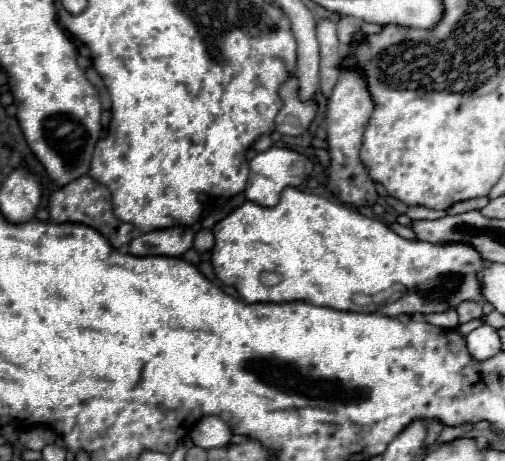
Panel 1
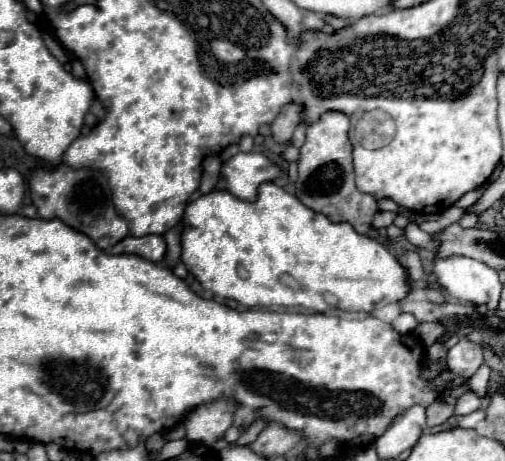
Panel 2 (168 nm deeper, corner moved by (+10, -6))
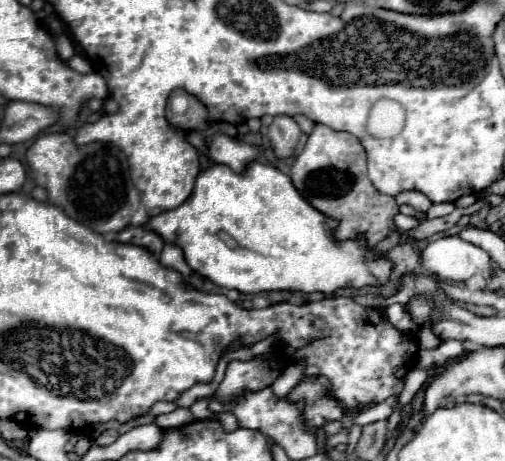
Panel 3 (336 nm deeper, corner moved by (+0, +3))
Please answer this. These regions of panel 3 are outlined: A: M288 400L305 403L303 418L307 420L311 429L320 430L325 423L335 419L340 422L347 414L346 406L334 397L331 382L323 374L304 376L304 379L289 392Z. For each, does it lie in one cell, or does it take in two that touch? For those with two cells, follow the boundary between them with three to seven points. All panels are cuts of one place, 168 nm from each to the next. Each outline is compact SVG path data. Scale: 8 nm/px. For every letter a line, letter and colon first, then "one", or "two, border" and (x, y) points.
A: one

